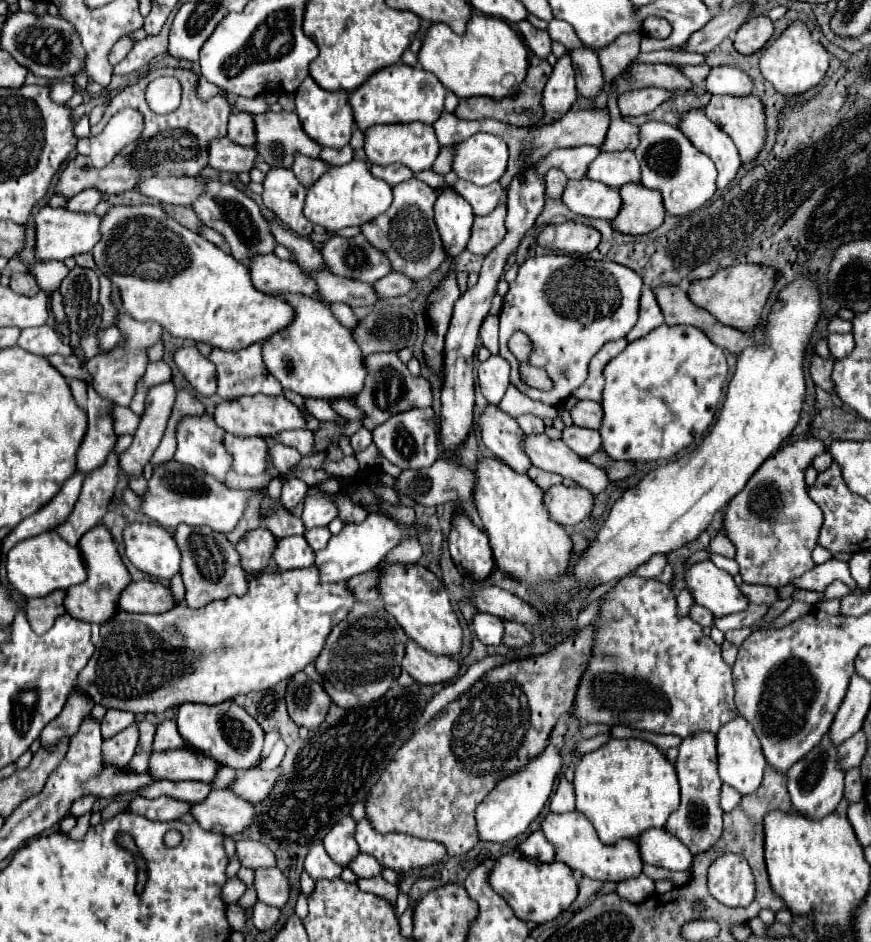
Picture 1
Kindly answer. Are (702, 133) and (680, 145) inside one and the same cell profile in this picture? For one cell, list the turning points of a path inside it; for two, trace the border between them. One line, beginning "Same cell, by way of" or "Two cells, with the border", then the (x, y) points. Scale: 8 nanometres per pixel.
Two cells, with the border (678, 127), (690, 139), (690, 142), (698, 150), (707, 154), (716, 165), (717, 189), (719, 191)

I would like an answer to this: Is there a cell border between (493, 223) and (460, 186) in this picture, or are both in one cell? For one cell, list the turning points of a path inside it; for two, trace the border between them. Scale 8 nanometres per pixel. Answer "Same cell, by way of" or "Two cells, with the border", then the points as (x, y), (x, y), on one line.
Two cells, with the border (475, 216), (487, 216), (488, 214), (491, 214), (492, 210), (495, 210), (496, 206), (498, 206), (498, 204), (501, 201), (506, 200)

